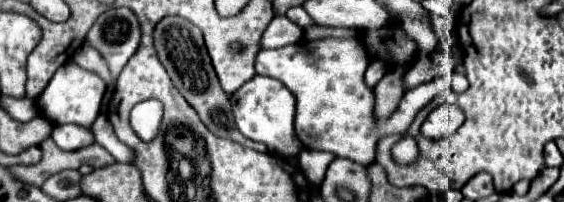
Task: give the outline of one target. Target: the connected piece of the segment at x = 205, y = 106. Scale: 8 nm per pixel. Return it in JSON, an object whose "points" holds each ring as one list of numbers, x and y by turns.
{"points":[[164,17,162,21,156,23,154,27,154,47,160,57,160,63,164,65,168,77,172,79,174,87,182,93,182,97,196,109,200,115,202,123,216,135,224,137,230,141,236,141,244,147,250,147,254,151,266,153,268,147,264,143,256,143,248,137,244,137,232,117,232,107,230,107,230,95,220,87,220,81,214,73,210,55,206,49,192,49,192,35,186,35,186,19,182,17]]}

